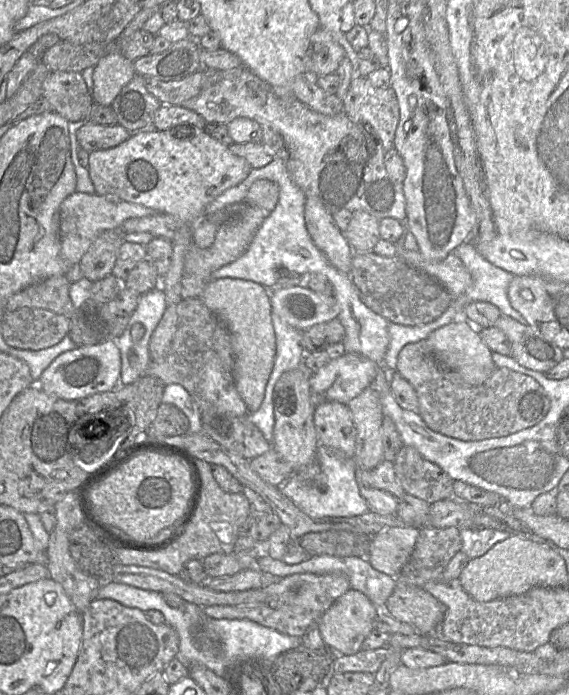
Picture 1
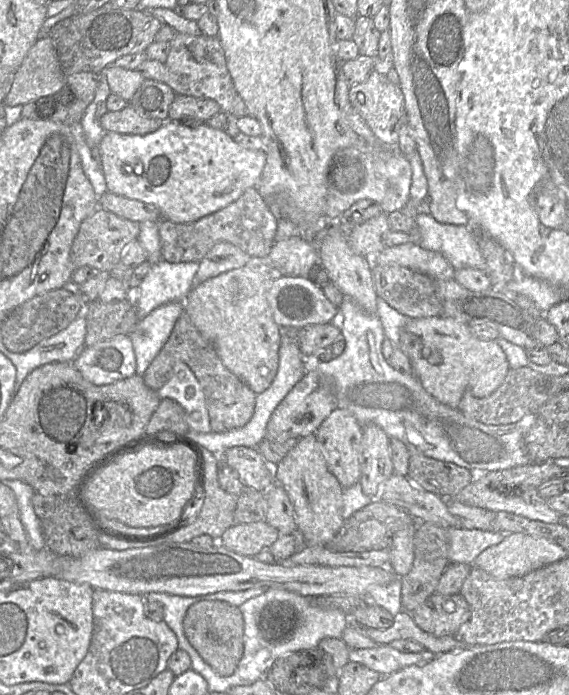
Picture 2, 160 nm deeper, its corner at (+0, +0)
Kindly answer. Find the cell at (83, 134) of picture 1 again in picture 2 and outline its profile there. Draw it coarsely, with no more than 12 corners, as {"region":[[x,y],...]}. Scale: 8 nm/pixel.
{"region":[[128,106],[101,117],[106,132],[146,135],[164,122]]}

